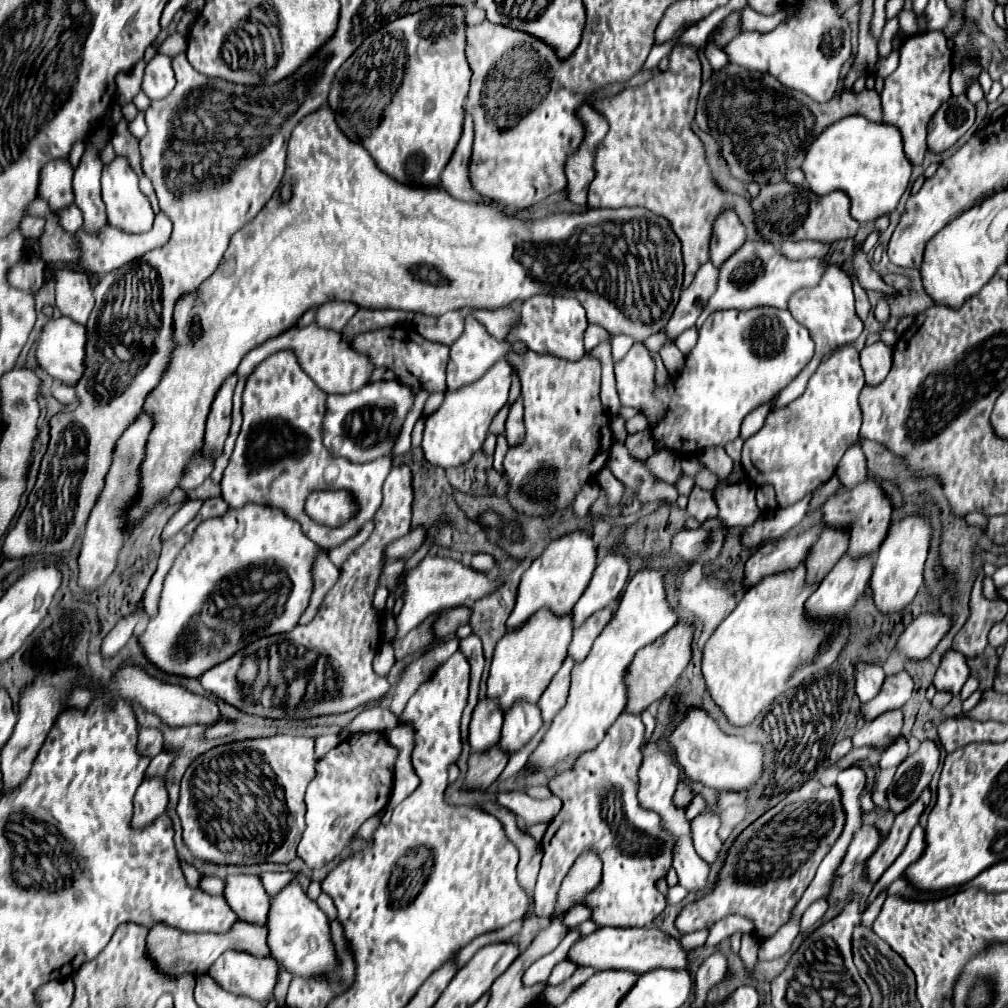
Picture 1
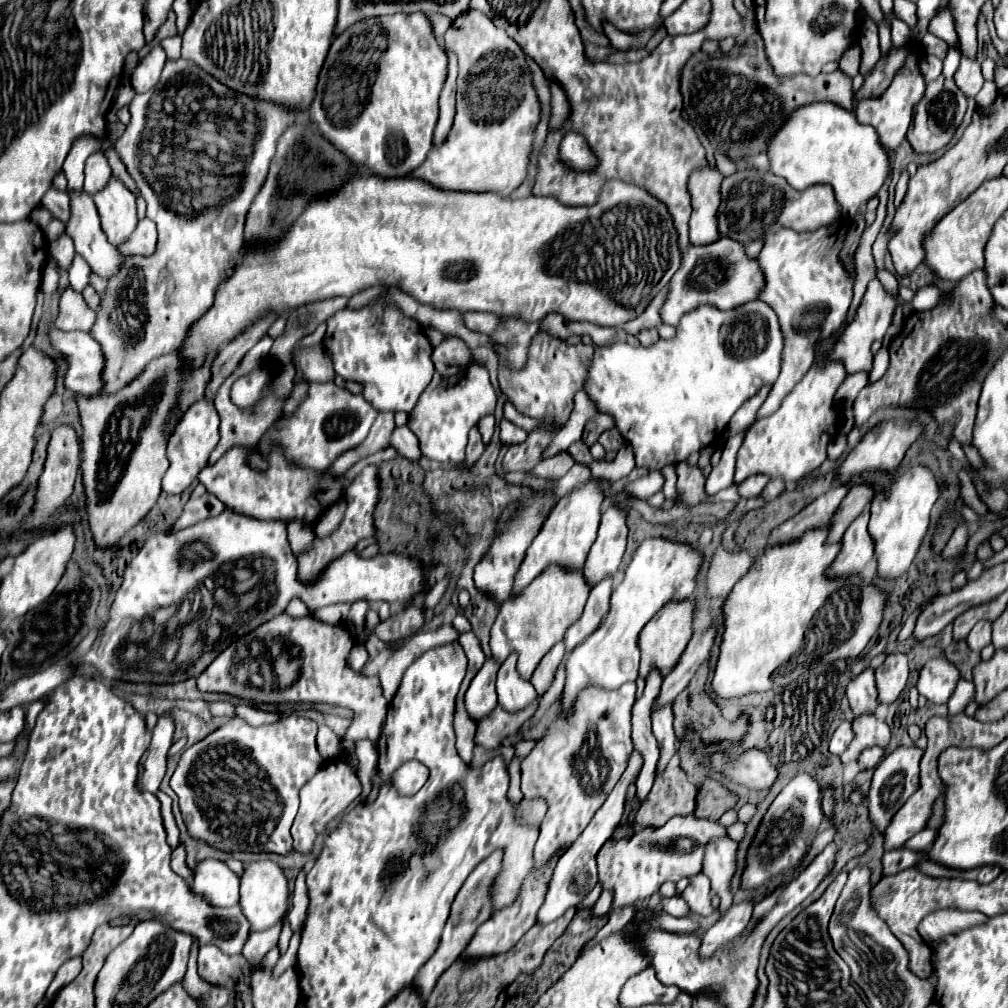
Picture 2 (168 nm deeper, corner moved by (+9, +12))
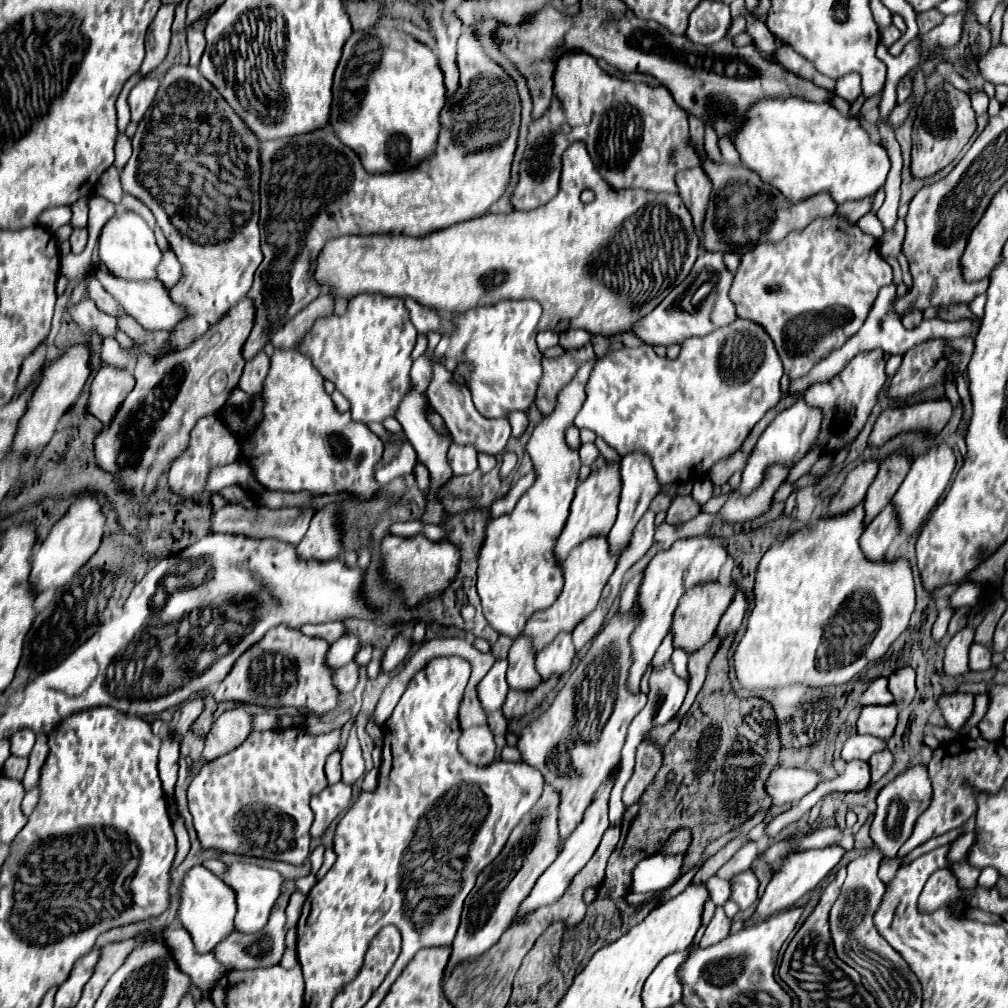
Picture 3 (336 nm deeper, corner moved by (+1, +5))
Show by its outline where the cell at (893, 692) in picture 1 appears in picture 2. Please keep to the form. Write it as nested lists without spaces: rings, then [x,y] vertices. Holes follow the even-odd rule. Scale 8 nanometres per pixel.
[[[888,654],[886,662],[876,668],[876,686],[878,702],[892,704],[904,690],[908,680],[908,658],[906,654]]]

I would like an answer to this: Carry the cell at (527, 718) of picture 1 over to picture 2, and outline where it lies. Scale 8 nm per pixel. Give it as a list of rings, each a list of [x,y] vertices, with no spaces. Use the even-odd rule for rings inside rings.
[[[510,654],[508,660],[500,666],[498,680],[496,680],[496,692],[498,692],[498,704],[508,714],[516,714],[524,710],[538,698],[532,684],[520,678],[516,670],[516,654]]]

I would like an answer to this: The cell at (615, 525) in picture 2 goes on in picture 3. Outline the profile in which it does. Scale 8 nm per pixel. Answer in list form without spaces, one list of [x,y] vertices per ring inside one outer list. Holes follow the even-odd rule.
[[[636,451],[636,453],[630,453],[630,455],[622,457],[620,471],[622,471],[622,495],[620,495],[620,505],[618,505],[618,519],[616,519],[614,527],[608,533],[610,551],[614,551],[614,553],[622,553],[624,551],[624,547],[628,545],[628,541],[632,537],[632,531],[634,531],[636,523],[648,511],[652,499],[662,493],[662,485],[658,483],[656,473],[654,473],[652,463],[650,463],[650,457],[646,453]]]

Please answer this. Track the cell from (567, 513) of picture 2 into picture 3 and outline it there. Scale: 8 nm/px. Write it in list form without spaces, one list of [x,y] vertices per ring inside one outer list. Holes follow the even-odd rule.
[[[606,463],[600,469],[592,469],[590,475],[578,485],[576,497],[574,497],[572,507],[570,507],[570,517],[568,517],[566,527],[564,527],[564,531],[558,539],[558,545],[556,545],[556,555],[560,561],[564,561],[564,557],[576,545],[586,541],[588,537],[604,535],[612,529],[612,525],[616,521],[616,513],[618,513],[620,489],[622,489],[622,481],[620,481],[620,465],[618,463]]]

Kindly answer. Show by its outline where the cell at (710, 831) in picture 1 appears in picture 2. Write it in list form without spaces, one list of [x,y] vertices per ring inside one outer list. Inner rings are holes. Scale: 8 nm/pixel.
[[[728,836],[724,838],[714,838],[706,842],[704,846],[704,862],[702,862],[702,872],[710,878],[712,888],[720,896],[720,900],[730,900],[732,894],[728,890],[730,886],[730,876],[734,874],[736,868],[736,842],[730,840]]]

